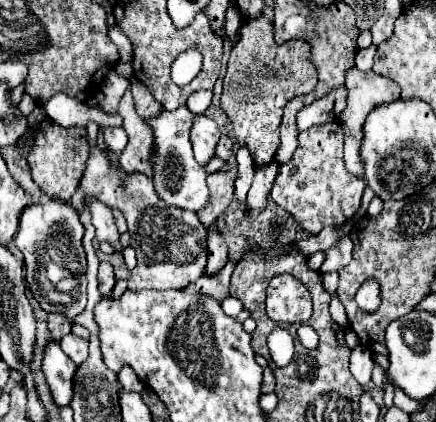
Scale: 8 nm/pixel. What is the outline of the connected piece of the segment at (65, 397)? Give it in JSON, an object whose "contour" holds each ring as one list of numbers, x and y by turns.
{"contour":[[50,342,44,352,44,374,52,390,52,398,58,406,68,406,72,400,72,378,76,374,76,364,66,358,58,342]]}

